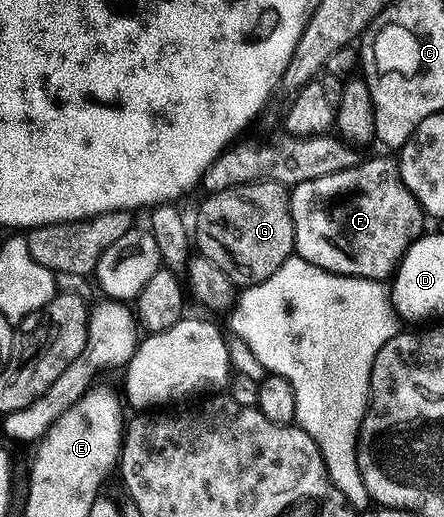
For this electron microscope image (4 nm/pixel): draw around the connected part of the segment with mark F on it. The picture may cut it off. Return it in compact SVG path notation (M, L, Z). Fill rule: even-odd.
M374 157L371 161L365 161L351 169L324 175L320 179L308 179L308 183L300 183L289 190L294 247L297 256L316 267L327 269L329 273L382 281L397 270L398 262L402 260L411 243L423 236L424 214L422 204L402 182L402 172L398 169L397 160Z

